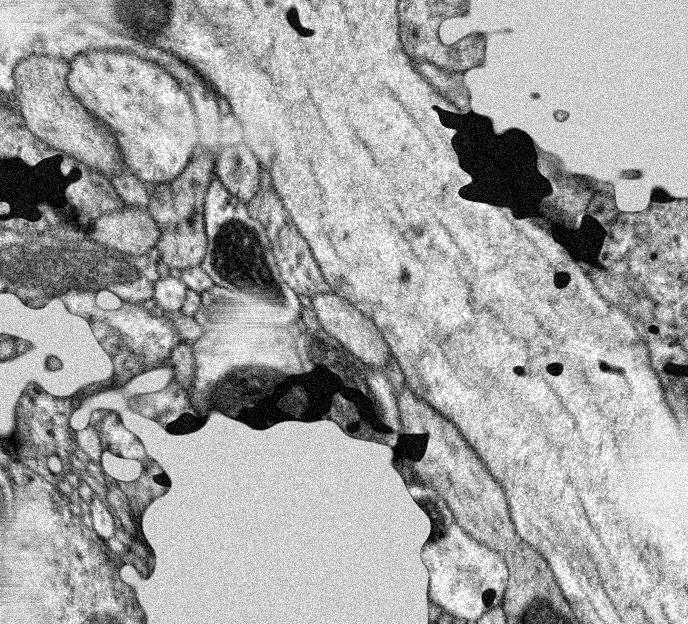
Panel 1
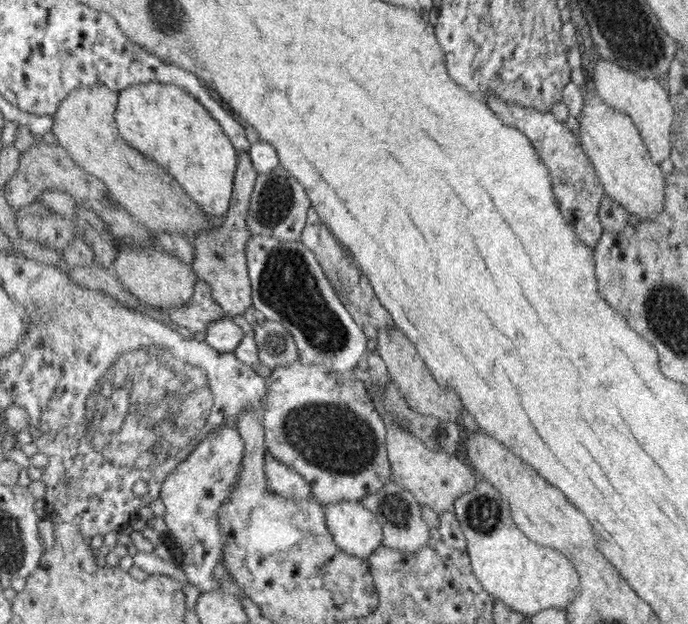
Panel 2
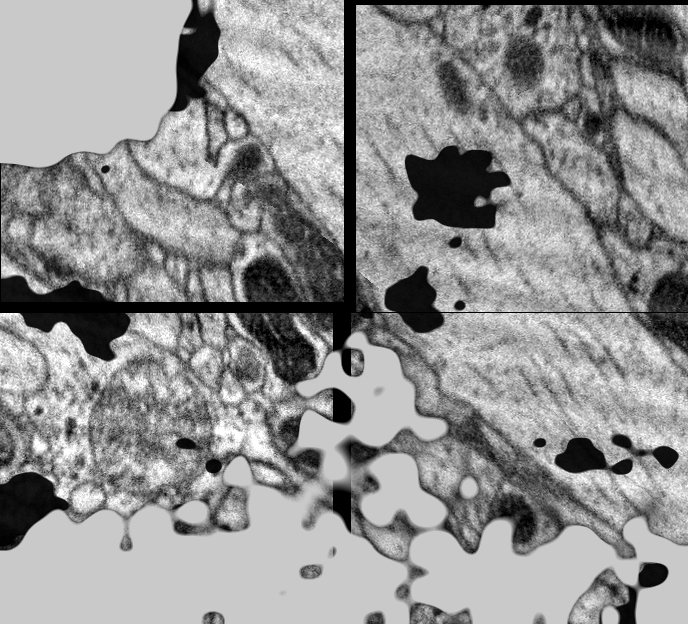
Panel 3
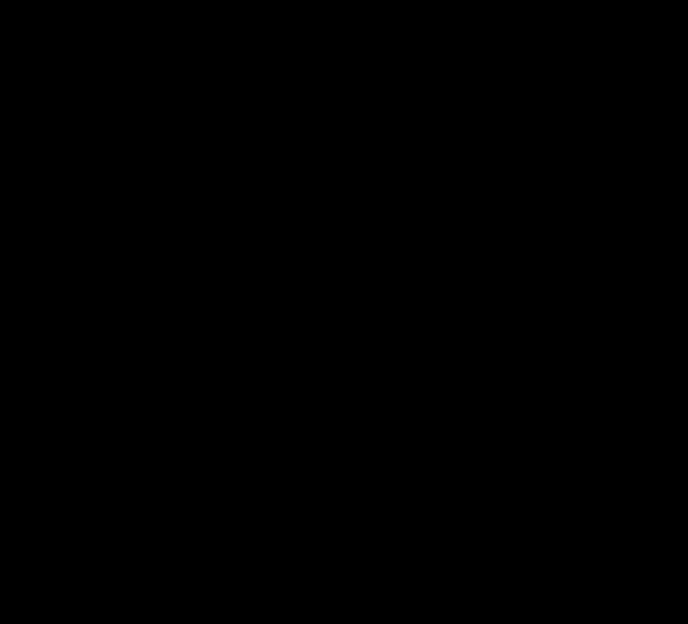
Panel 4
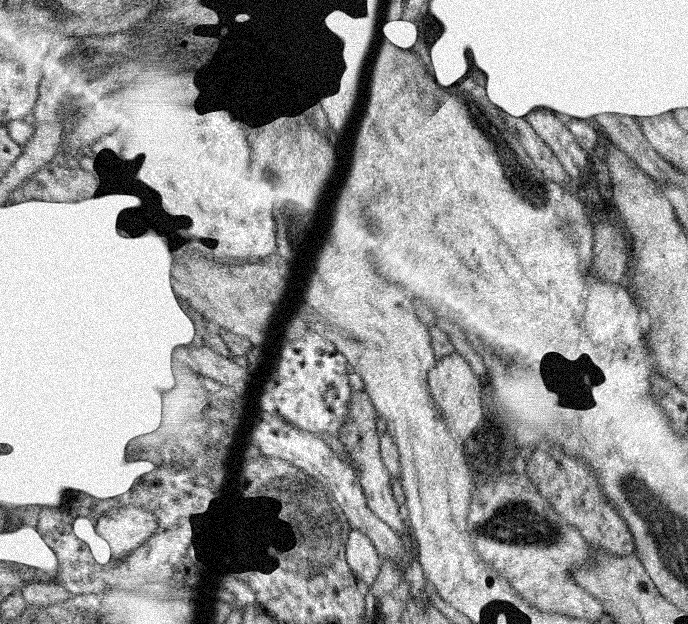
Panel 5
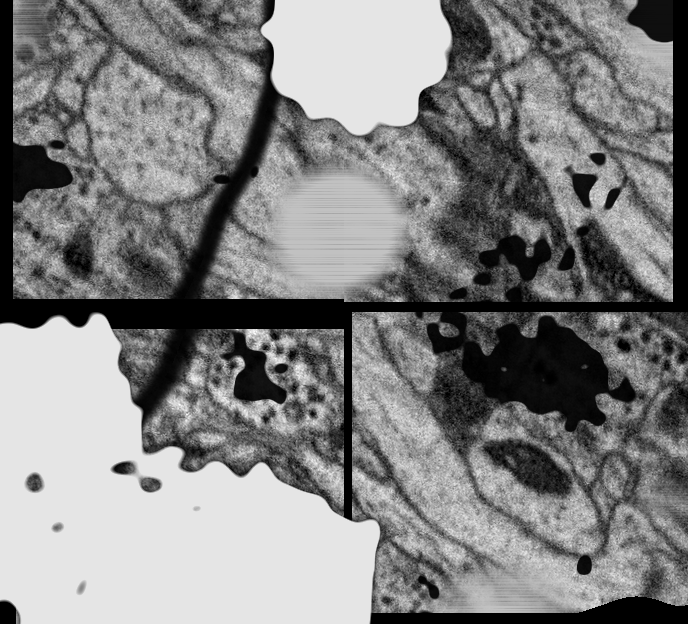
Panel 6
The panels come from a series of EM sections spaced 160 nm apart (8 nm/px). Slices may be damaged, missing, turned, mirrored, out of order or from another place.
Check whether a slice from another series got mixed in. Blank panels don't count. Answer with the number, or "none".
none

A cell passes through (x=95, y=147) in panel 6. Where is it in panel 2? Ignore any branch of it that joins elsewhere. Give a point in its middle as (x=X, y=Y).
(x=166, y=123)

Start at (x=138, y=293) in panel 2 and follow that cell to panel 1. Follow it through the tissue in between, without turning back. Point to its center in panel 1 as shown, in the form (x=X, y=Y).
(x=135, y=233)

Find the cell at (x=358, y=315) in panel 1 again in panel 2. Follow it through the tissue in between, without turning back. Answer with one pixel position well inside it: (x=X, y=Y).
(x=412, y=375)

